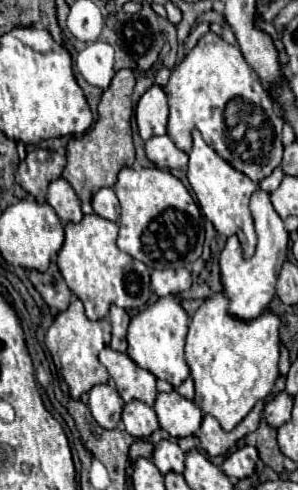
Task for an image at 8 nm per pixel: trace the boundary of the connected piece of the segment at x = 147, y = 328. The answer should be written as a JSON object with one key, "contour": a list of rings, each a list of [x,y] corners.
{"contour":[[[177,296],[159,298],[153,306],[139,312],[135,318],[131,318],[129,332],[127,332],[129,358],[137,366],[149,370],[157,378],[163,378],[177,388],[189,376],[189,366],[185,362],[185,354],[183,354],[187,324],[189,324],[189,318],[185,314],[185,310],[181,308]]]}

